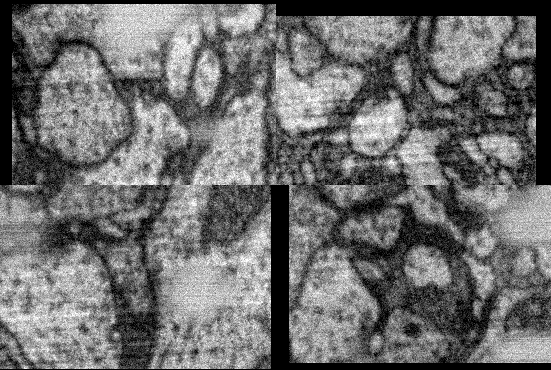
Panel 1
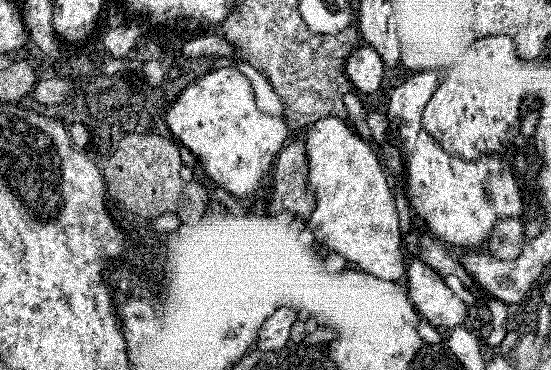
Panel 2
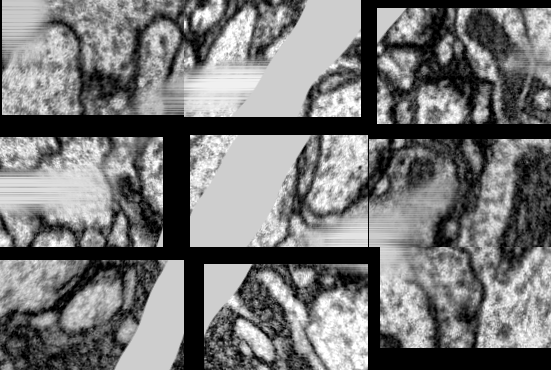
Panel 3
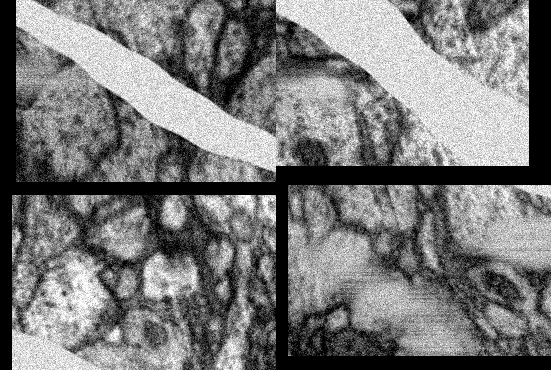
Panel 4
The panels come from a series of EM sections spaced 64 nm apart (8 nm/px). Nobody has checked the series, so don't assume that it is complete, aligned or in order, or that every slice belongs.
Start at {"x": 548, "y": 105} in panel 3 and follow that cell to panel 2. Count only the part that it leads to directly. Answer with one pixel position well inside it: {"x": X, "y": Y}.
{"x": 52, "y": 92}

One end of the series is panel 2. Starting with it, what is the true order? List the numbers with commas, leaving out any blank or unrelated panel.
2, 1, 4, 3

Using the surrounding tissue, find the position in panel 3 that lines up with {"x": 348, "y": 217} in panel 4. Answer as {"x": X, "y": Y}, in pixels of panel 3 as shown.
{"x": 52, "y": 222}

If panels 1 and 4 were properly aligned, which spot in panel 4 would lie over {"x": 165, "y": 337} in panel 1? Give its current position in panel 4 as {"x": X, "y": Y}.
{"x": 400, "y": 154}

